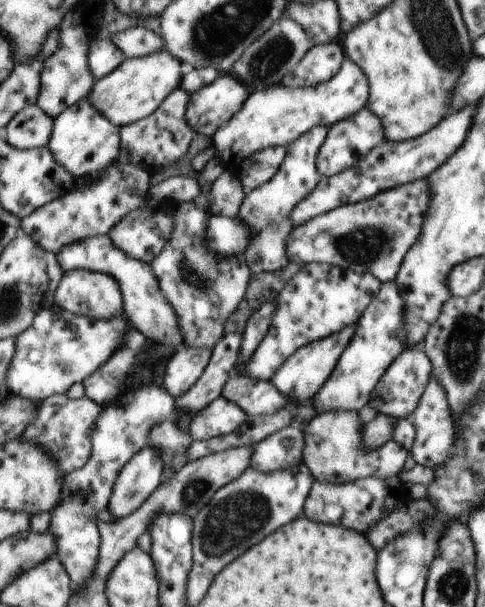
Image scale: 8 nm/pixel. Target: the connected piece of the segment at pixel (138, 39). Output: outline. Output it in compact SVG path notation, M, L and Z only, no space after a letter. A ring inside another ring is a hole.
M140 25L128 27L109 38L123 52L125 58L148 56L163 49L161 35Z

